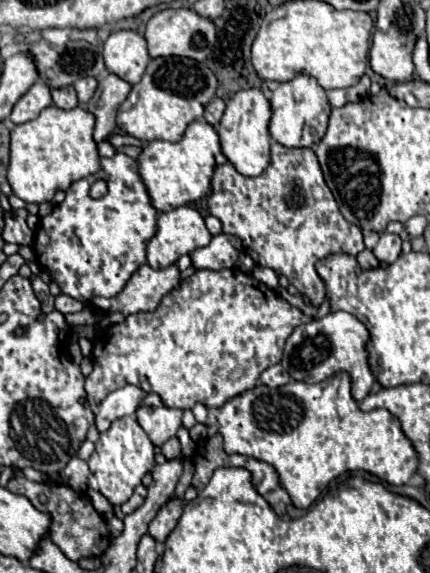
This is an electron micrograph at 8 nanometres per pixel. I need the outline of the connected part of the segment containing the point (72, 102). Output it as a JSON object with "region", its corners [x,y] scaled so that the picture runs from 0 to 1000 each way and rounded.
{"region":[[[149,150],[140,157],[116,157],[121,161],[121,175],[135,188],[172,188],[181,185],[181,171],[177,171],[177,161],[172,161],[172,150]]]}

